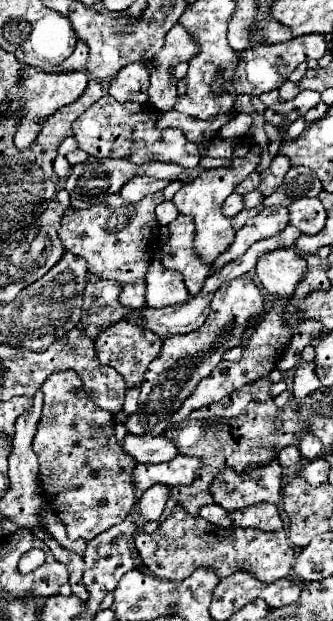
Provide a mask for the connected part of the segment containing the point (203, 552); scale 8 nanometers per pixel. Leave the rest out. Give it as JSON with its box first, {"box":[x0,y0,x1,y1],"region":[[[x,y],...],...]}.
{"box":[134,504,294,582],"region":[[[180,504],[152,534],[136,534],[134,546],[142,558],[142,564],[162,580],[184,580],[198,566],[212,566],[220,578],[228,578],[234,572],[252,572],[260,582],[276,582],[288,576],[294,566],[294,548],[290,546],[285,531],[264,532],[244,530],[230,526],[228,530],[204,522],[200,516],[192,516],[182,510]]]}

